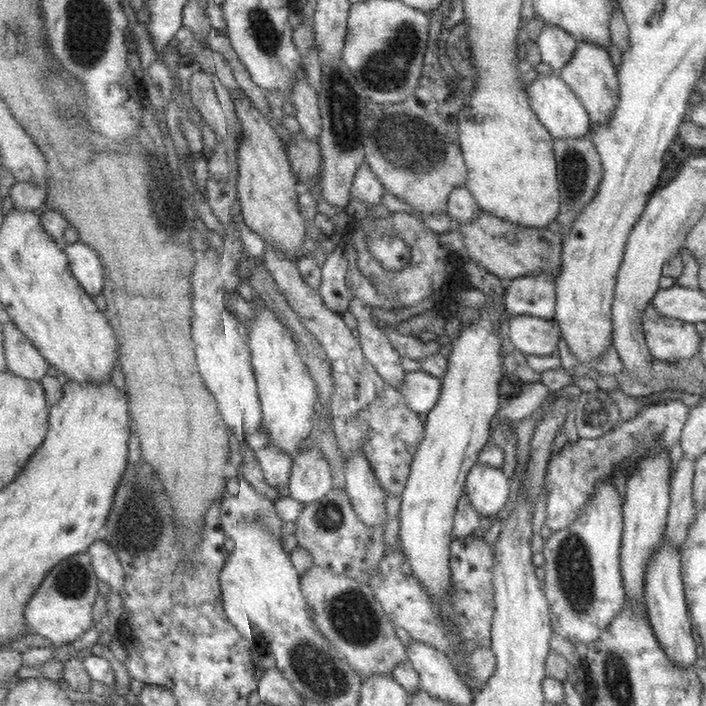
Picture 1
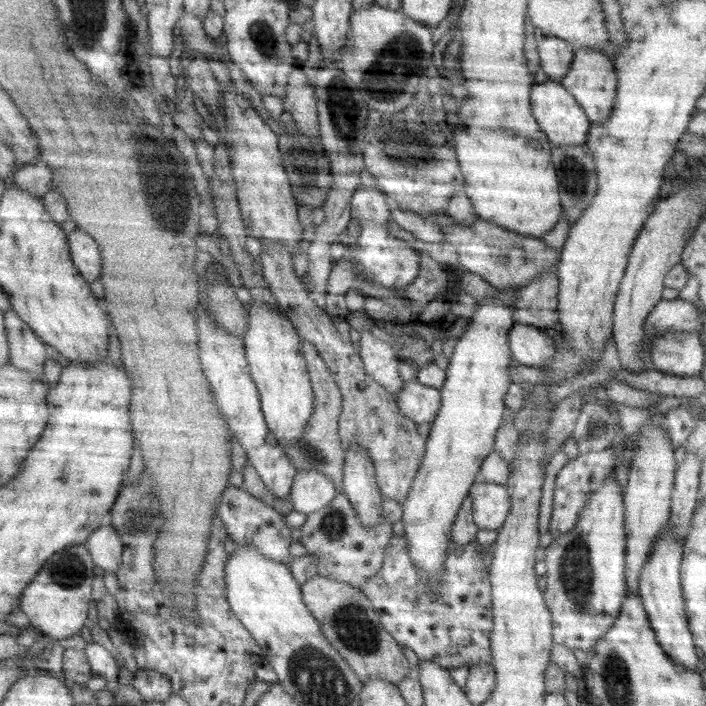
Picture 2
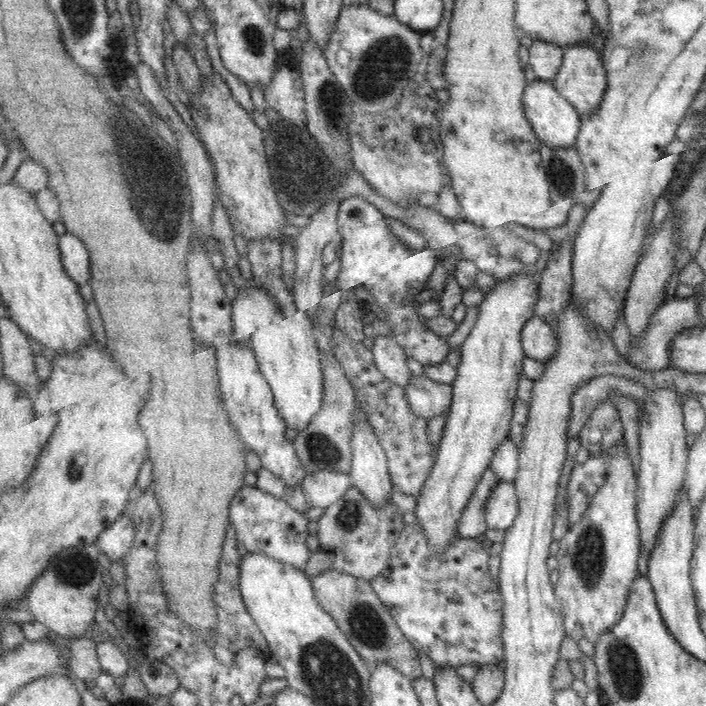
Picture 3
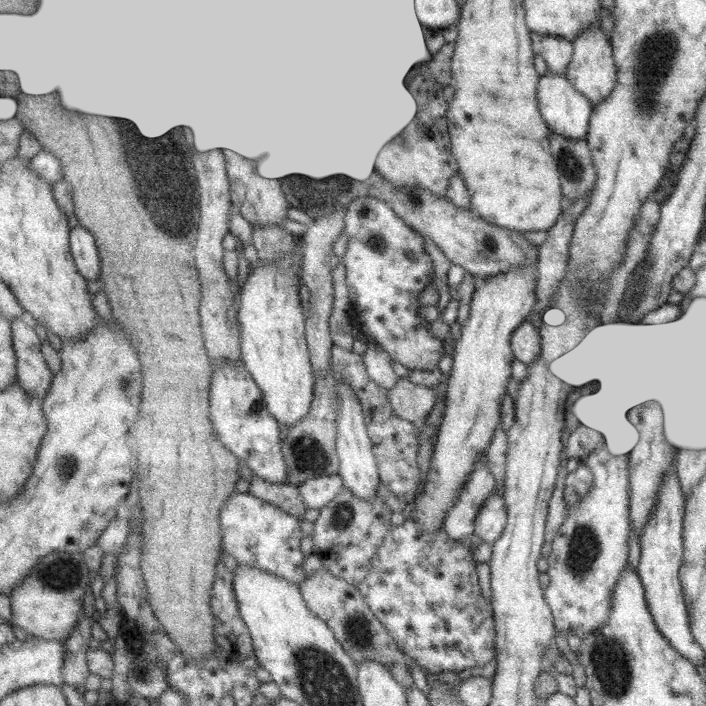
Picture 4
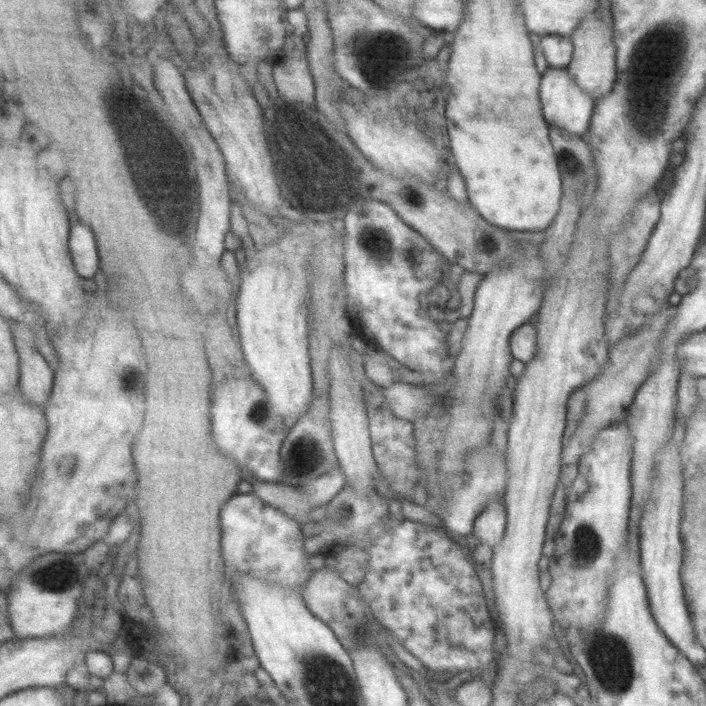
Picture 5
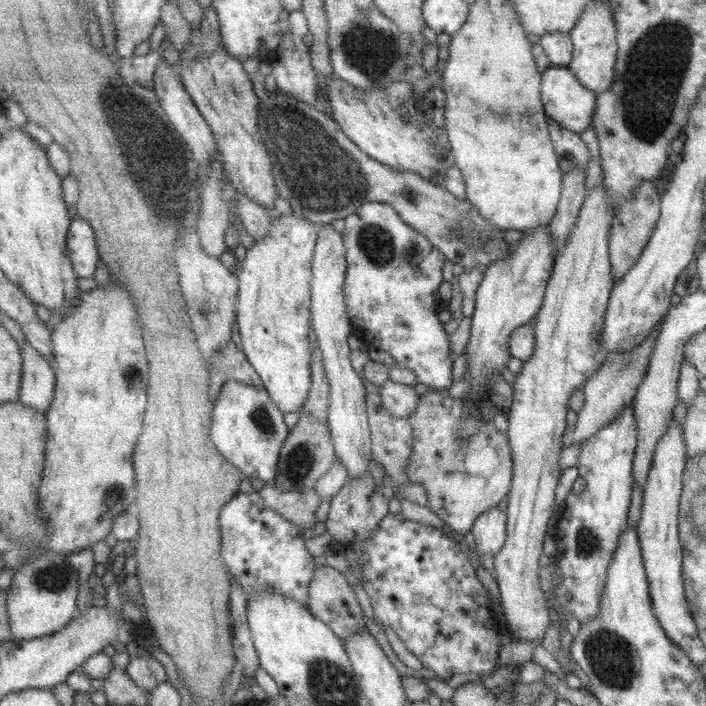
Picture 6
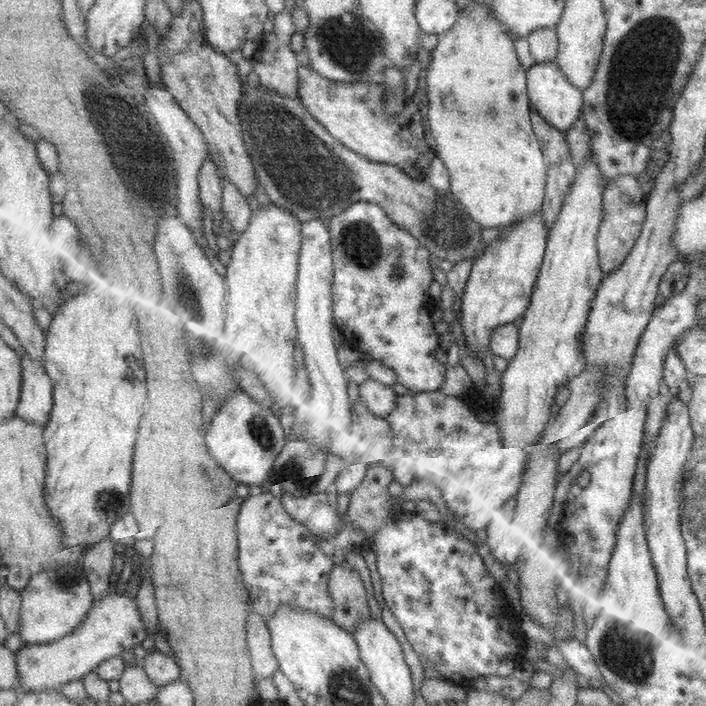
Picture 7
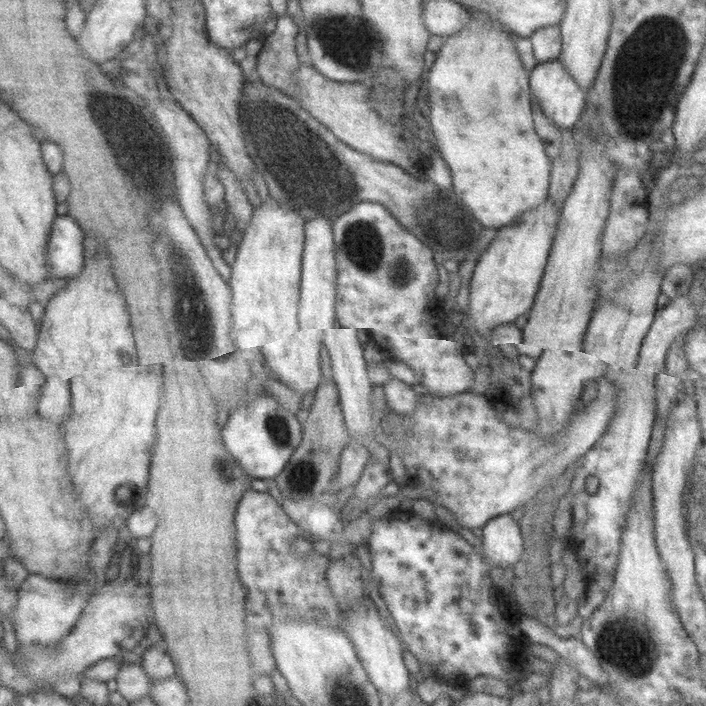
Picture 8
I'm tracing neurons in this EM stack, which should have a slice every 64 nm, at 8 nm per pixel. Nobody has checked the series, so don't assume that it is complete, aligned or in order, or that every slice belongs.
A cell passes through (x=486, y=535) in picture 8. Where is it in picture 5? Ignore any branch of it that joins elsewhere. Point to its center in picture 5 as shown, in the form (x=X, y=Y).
(x=491, y=524)

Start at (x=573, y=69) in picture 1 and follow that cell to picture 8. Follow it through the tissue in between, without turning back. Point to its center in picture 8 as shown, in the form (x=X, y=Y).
(x=588, y=20)

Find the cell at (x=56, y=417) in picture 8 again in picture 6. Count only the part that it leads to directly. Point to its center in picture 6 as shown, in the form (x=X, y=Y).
(x=40, y=388)

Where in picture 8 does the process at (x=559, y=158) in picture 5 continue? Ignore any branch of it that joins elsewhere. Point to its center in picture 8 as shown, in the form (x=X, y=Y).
(x=548, y=131)

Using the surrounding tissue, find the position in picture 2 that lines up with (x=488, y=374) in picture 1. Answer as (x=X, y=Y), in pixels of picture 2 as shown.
(x=489, y=386)

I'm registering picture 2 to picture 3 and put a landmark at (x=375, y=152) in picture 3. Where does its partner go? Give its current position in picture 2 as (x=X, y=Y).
(x=385, y=148)

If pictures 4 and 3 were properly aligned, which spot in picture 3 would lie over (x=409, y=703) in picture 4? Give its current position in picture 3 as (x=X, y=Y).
(x=419, y=699)

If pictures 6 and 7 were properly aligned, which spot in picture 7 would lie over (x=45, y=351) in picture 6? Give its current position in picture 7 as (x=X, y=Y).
(x=41, y=357)

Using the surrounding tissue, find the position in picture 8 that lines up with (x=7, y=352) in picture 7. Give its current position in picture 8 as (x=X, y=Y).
(x=0, y=346)

